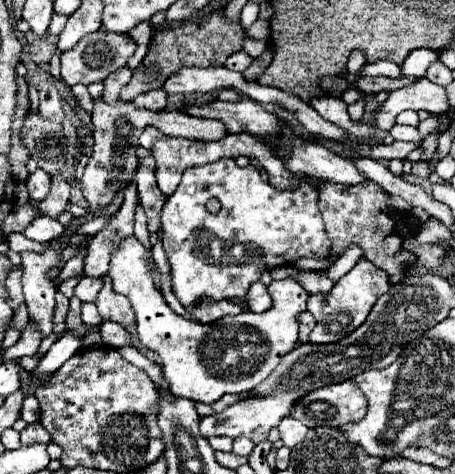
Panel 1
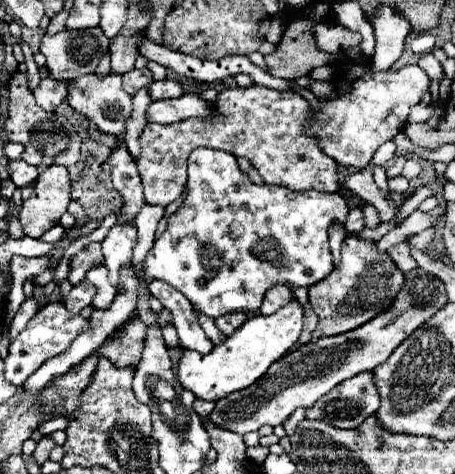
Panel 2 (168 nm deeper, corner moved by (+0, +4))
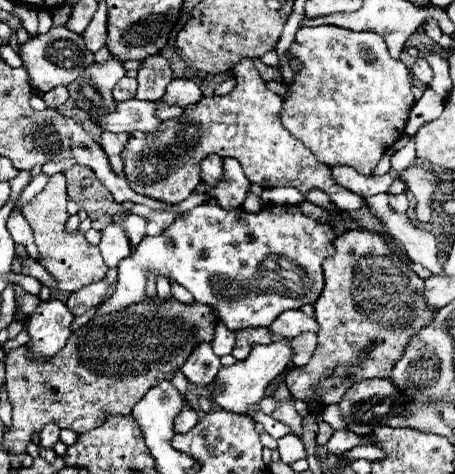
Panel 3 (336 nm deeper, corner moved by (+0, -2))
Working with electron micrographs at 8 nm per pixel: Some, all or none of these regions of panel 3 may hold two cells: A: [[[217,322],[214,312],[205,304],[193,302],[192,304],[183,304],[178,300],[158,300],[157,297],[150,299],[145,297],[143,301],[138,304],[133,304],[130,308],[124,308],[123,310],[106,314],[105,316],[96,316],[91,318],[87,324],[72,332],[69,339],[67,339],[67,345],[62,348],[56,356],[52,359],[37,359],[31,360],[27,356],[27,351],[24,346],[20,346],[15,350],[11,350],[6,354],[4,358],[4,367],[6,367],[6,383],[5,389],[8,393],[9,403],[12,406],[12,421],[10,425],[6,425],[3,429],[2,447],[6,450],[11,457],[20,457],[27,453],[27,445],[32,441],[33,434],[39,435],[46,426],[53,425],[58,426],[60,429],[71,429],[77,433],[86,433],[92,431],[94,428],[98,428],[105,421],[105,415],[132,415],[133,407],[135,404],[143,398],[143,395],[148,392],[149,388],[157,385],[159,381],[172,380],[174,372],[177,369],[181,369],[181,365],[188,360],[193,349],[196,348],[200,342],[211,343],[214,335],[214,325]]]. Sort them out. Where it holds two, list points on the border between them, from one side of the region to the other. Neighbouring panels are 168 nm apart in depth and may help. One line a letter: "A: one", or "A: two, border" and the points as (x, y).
A: one

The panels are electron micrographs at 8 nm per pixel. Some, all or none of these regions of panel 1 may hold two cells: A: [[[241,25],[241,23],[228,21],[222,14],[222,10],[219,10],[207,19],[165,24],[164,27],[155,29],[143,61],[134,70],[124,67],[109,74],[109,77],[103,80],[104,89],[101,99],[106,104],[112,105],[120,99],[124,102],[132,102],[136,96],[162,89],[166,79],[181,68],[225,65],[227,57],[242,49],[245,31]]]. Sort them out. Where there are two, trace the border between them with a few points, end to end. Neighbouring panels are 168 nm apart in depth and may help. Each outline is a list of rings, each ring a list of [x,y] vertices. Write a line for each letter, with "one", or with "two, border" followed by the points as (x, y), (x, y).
A: two, border (132, 70), (131, 76), (119, 92), (120, 98)

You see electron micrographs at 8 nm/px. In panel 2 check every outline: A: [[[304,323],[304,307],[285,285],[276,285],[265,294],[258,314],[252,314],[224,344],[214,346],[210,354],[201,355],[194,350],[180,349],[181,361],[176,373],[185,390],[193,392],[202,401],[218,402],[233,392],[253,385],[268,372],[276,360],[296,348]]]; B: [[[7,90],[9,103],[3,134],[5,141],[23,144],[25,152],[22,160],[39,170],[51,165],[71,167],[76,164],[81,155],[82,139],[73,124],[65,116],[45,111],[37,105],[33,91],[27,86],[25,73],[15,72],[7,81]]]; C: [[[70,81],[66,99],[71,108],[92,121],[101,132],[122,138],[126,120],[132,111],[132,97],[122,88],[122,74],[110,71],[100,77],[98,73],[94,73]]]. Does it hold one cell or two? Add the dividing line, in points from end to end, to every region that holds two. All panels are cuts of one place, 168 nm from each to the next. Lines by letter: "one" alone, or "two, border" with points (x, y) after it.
A: two, border (295, 299), (283, 305), (275, 313), (269, 315), (258, 313)
B: one
C: one

